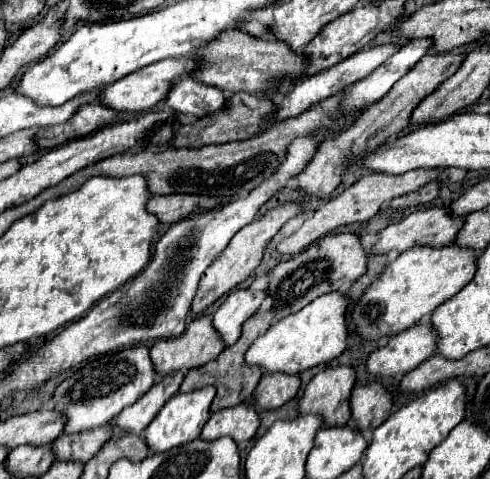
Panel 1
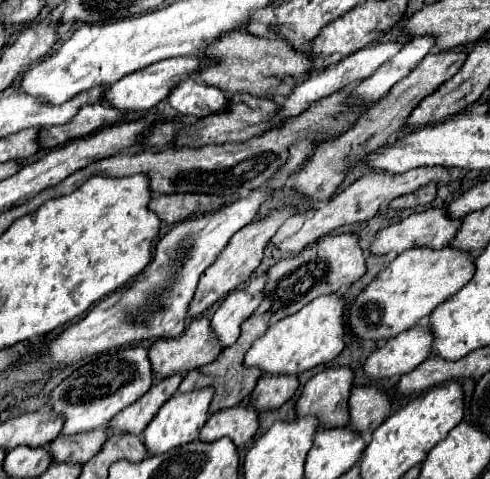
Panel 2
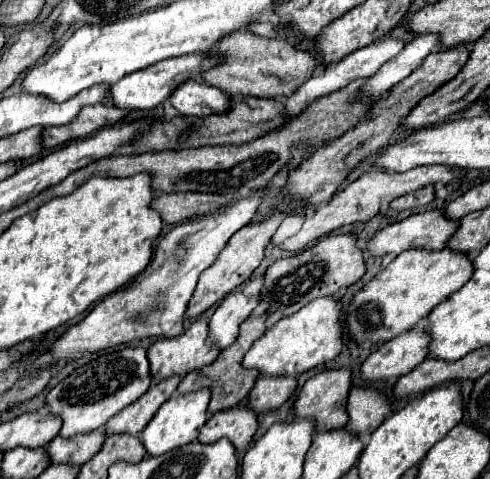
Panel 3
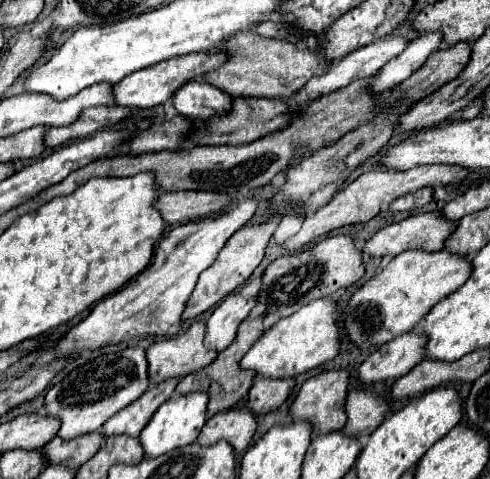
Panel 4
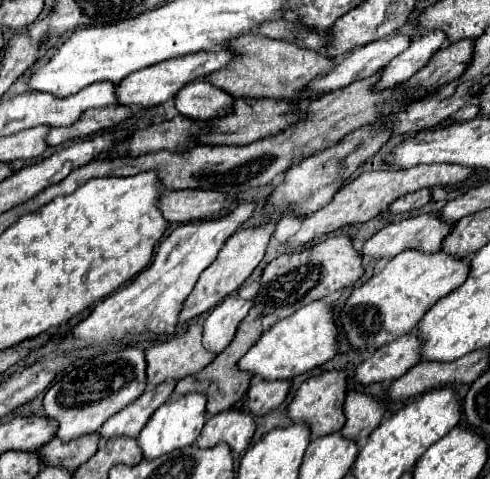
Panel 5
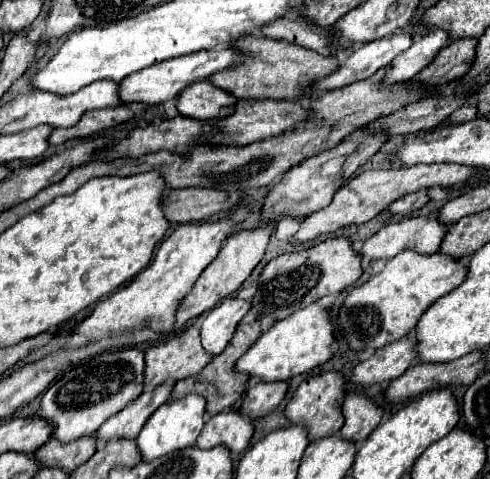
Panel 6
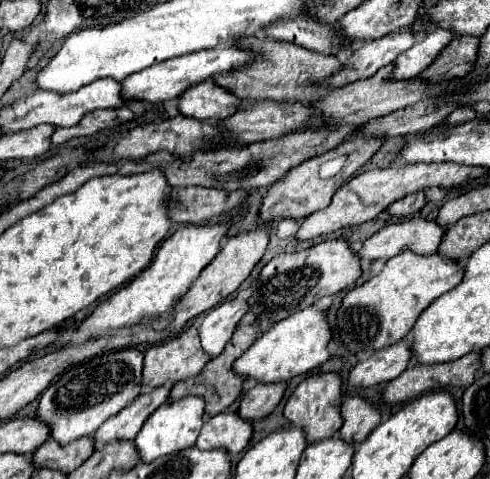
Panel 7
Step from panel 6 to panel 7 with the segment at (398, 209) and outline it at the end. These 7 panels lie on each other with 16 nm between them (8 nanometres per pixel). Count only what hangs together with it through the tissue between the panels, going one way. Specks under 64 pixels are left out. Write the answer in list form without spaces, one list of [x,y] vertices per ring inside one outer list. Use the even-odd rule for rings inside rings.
[[[417,192],[394,202],[388,207],[392,216],[408,216],[424,207],[424,192]]]

